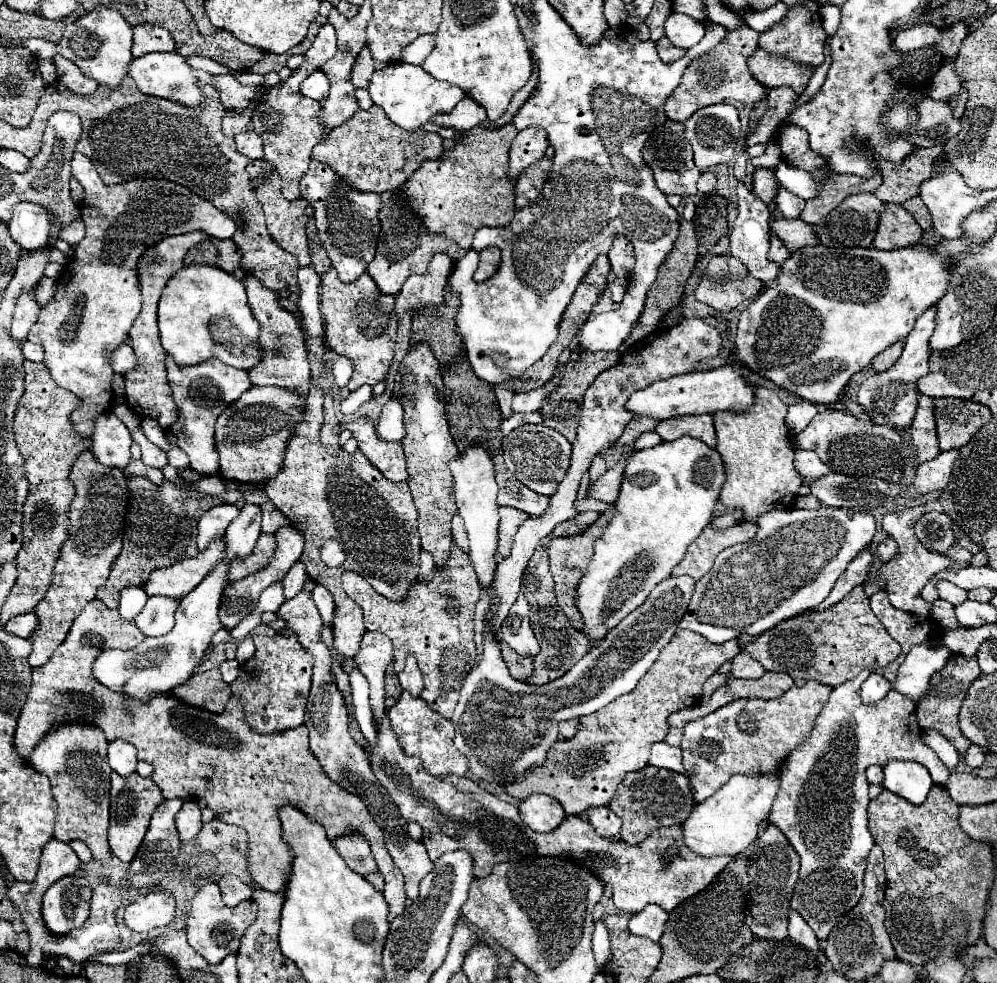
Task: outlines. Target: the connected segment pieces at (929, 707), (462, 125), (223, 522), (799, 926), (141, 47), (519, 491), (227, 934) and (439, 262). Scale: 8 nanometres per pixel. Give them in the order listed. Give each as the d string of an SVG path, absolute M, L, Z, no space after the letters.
M951 654L949 662L937 672L933 674L931 682L929 682L929 690L925 694L925 698L921 698L921 702L917 702L917 718L919 718L919 726L923 730L937 730L941 732L955 748L957 752L963 756L969 748L969 740L961 734L959 730L959 720L957 720L957 714L959 714L959 708L961 708L961 702L967 694L967 686L971 686L971 682L975 678L981 676L981 670L979 670L979 664L977 664L977 656L961 656L961 654Z
M465 96L453 108L451 114L437 116L433 120L433 124L437 124L437 126L451 126L451 128L461 130L461 132L463 130L471 130L471 128L475 128L475 126L479 126L483 122L485 122L485 110L477 102L473 102L469 96Z
M221 504L221 506L215 506L211 510L207 510L201 518L199 518L199 524L197 524L197 546L199 550L205 550L207 542L211 542L211 538L215 536L221 536L225 532L225 528L229 526L229 522L233 518L237 518L239 514L239 508L235 504Z
M791 910L789 914L789 936L793 942L797 942L799 946L807 948L807 950L815 950L817 952L817 966L827 966L827 958L825 957L817 936L813 934L813 930L807 926L807 922L795 912Z
M139 24L133 26L133 56L145 56L151 52L175 50L175 40L159 24Z
M497 472L497 484L499 484L497 494L499 506L513 506L517 510L527 512L529 516L537 516L549 506L547 496L531 492L525 484L517 482L517 478L511 472Z
M215 882L205 884L205 898L201 898L201 890L195 894L193 900L193 914L187 918L187 942L189 946L201 954L207 962L219 964L225 956L237 954L239 950L239 940L245 934L245 930L255 922L257 918L257 904L253 900L243 900L241 904L229 908L221 900L219 886Z
M435 254L431 266L421 276L409 276L403 290L397 294L397 316L417 306L439 306L443 302L443 290L451 274L453 260L447 254Z

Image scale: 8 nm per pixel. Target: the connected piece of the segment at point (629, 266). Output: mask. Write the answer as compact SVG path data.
M623 234L615 236L607 256L611 262L611 270L617 274L617 278L629 278L629 270L633 270L633 246Z

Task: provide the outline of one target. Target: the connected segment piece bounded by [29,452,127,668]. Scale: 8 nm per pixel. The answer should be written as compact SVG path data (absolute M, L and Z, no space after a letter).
M83 452L75 460L69 478L75 486L75 498L71 500L69 510L67 510L69 538L63 542L63 546L59 550L59 558L53 566L53 580L49 584L47 594L35 606L35 614L37 614L39 624L37 624L37 628L33 630L33 636L31 636L33 648L31 648L31 654L29 654L29 664L33 668L45 664L51 658L53 650L65 640L73 620L79 616L79 612L85 608L85 604L95 598L97 588L107 580L111 564L115 562L115 558L119 556L121 546L123 546L121 540L123 540L123 520L125 520L125 508L127 508L127 476L117 468L107 468L107 466L101 466L99 462L93 462L93 454Z

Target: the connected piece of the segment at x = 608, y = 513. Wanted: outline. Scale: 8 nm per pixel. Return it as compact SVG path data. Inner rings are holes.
M609 506L601 518L597 518L585 532L581 534L573 534L573 536L565 536L565 538L553 538L549 542L549 564L551 564L551 574L555 580L555 596L557 596L557 604L559 608L565 612L565 616L571 622L579 622L577 618L577 610L573 610L573 586L577 586L577 578L581 578L581 574L585 572L585 566L589 566L589 558L593 556L593 542L599 538L599 534L603 534L609 518L613 518L613 506Z

